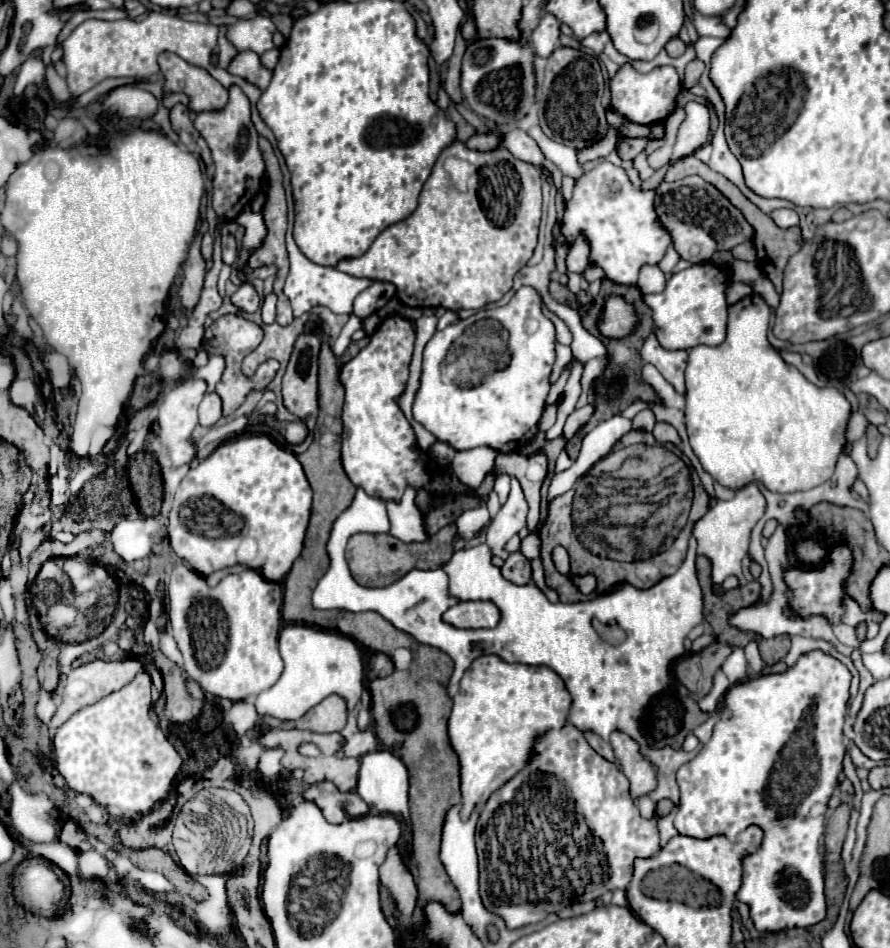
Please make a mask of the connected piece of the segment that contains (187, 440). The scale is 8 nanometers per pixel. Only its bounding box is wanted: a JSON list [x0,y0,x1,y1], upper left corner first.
[159,378,207,466]

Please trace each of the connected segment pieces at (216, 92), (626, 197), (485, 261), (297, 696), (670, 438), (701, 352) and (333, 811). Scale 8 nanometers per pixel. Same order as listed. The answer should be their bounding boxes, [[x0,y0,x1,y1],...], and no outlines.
[[159,52,229,112],[563,162,671,284],[335,140,541,310],[253,624,363,720],[653,422,681,446],[685,294,851,492],[303,782,347,824]]

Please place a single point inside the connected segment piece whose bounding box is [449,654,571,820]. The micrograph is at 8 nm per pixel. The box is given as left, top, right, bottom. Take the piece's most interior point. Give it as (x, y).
(501, 707)

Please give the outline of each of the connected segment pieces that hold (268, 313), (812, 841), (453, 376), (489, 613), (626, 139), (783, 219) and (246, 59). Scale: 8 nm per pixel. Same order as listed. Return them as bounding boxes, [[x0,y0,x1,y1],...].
[[261,292,277,324],[675,652,851,932],[413,286,555,452],[443,600,499,628],[617,136,649,160],[771,208,799,228],[227,50,271,90]]

